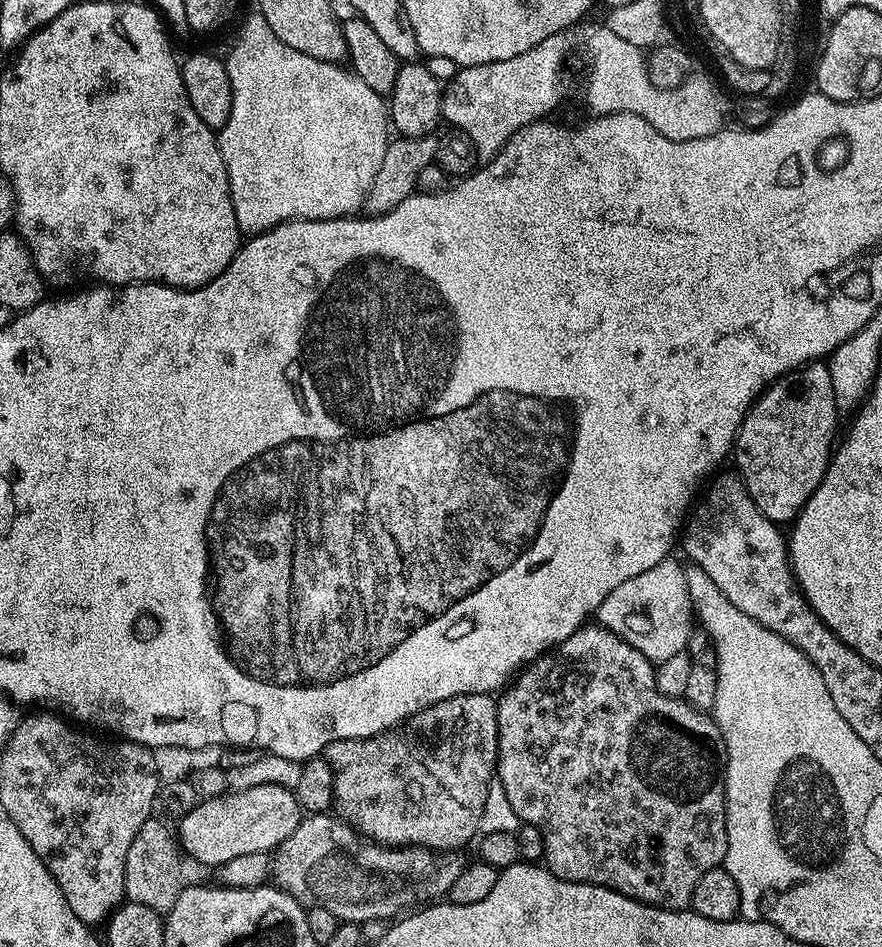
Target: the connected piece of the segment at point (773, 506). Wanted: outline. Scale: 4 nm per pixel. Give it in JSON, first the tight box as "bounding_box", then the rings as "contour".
{"bounding_box":[734,362,838,526],"contour":[[[824,362],[805,364],[803,368],[797,368],[767,385],[744,415],[734,445],[737,464],[735,467],[758,510],[762,510],[762,514],[766,514],[766,518],[770,518],[777,526],[795,521],[798,513],[806,506],[810,494],[818,490],[832,458],[834,441],[837,439],[836,415],[838,409],[834,398],[834,382],[830,382],[830,370]]]}

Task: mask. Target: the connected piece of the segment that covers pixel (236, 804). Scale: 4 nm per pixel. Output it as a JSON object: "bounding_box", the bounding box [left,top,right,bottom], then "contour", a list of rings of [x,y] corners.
{"bounding_box":[178,785,302,866],"contour":[[[260,785],[212,799],[201,799],[194,810],[179,817],[178,840],[183,851],[200,864],[219,866],[238,854],[271,853],[294,834],[300,825],[302,809],[295,791],[281,785]]]}

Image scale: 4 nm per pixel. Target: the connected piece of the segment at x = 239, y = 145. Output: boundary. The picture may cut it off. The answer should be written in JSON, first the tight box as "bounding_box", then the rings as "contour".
{"bounding_box":[218,14,390,238],"contour":[[[253,14],[248,21],[240,28],[240,37],[236,40],[236,45],[232,48],[232,53],[226,56],[228,73],[230,74],[230,86],[232,87],[232,105],[230,106],[230,118],[226,118],[226,126],[219,129],[218,139],[220,141],[220,153],[222,154],[222,162],[226,166],[226,174],[230,182],[230,198],[234,202],[234,218],[238,222],[241,233],[245,237],[251,238],[262,234],[266,230],[270,230],[274,226],[284,224],[287,220],[337,220],[340,216],[351,216],[357,209],[363,205],[364,199],[368,196],[370,186],[374,182],[374,178],[378,174],[378,170],[382,166],[382,158],[386,158],[386,150],[390,143],[390,108],[386,103],[385,97],[379,96],[374,90],[370,90],[370,86],[366,86],[366,82],[362,82],[362,78],[358,78],[356,73],[340,64],[331,64],[330,62],[322,62],[318,58],[310,58],[310,54],[302,54],[302,50],[294,50],[294,46],[286,46],[286,42],[282,42],[282,38],[278,38],[278,34],[274,34],[274,30],[270,30],[270,26],[266,22],[266,18],[259,14]]]}

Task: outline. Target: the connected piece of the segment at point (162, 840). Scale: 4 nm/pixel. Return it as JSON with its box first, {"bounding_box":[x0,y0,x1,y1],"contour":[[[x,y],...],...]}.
{"bounding_box":[124,818,182,914],"contour":[[[149,818],[142,822],[142,830],[134,834],[134,842],[130,842],[130,850],[126,850],[124,863],[124,894],[128,900],[138,902],[142,906],[150,906],[150,910],[167,914],[178,902],[178,894],[182,887],[180,881],[180,856],[182,848],[177,837],[157,818]]]}

